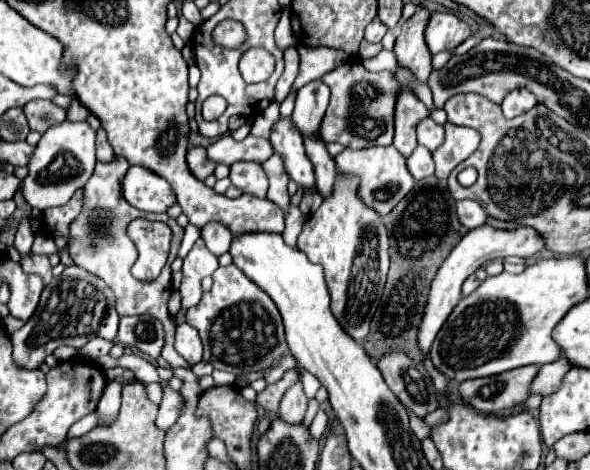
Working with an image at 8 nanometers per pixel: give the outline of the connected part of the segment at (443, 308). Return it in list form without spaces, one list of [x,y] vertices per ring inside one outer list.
[[[484,225],[484,227],[478,227],[478,229],[472,229],[468,231],[462,241],[452,249],[452,253],[448,255],[448,259],[442,263],[440,271],[436,273],[436,279],[432,283],[432,291],[428,293],[428,303],[426,303],[426,309],[424,309],[424,319],[420,323],[420,331],[418,331],[418,343],[420,343],[420,349],[424,353],[428,353],[436,333],[440,331],[440,327],[444,325],[444,321],[448,319],[448,315],[452,313],[452,309],[456,307],[456,303],[460,301],[460,289],[462,289],[462,283],[480,267],[484,265],[486,261],[492,261],[492,259],[504,259],[504,257],[510,257],[510,255],[516,255],[516,257],[530,257],[534,253],[538,253],[540,249],[544,249],[546,245],[546,239],[542,233],[534,231],[532,227],[518,227],[518,229],[496,229],[496,227],[490,227],[490,225]]]

